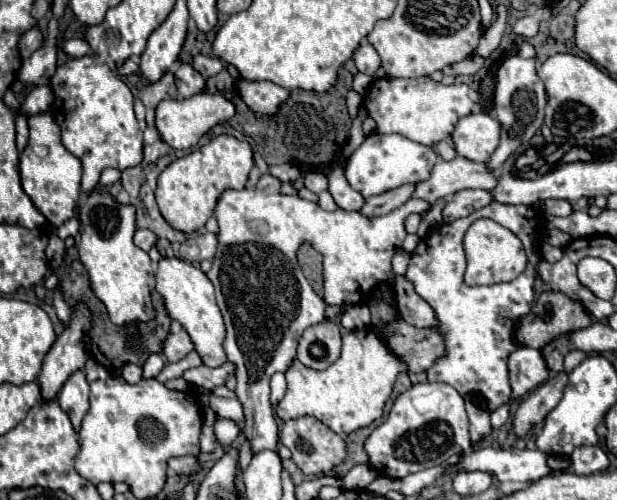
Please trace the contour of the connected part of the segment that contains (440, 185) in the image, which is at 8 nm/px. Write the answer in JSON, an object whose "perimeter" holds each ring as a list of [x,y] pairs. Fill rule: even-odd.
{"perimeter":[[[456,157],[452,161],[438,161],[434,165],[434,177],[430,173],[430,177],[426,181],[420,181],[416,185],[416,193],[414,197],[418,199],[424,199],[428,205],[434,205],[436,199],[440,197],[452,197],[456,191],[460,189],[468,189],[468,187],[480,187],[480,189],[494,189],[498,183],[498,177],[494,175],[494,171],[488,169],[488,163],[476,163],[476,161],[470,161],[466,157]]]}

